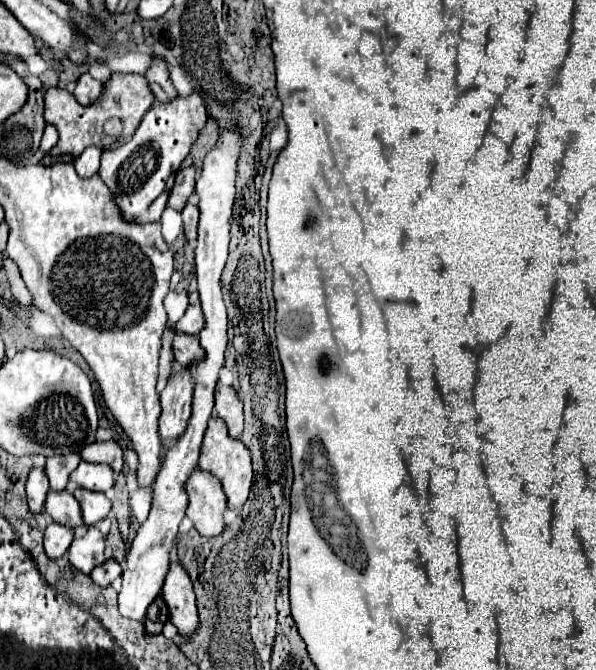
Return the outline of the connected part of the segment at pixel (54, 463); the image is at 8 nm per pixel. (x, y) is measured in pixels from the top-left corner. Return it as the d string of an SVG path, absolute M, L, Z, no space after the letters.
M75 452L47 458L45 474L47 474L47 478L49 478L51 490L55 490L55 492L67 490L69 476L71 476L71 472L75 470L75 466L79 466L79 462L81 462L81 456L75 454Z

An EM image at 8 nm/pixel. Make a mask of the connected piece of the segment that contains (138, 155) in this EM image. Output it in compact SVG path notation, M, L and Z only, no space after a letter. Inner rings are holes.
M199 92L175 96L169 102L155 102L143 116L133 138L101 156L99 176L117 196L117 204L129 222L155 222L167 204L167 182L181 168L199 132L207 124L207 108ZM163 196L163 198L161 198Z

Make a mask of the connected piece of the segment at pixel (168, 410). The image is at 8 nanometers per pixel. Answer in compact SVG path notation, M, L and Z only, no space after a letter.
M177 372L169 378L167 386L159 394L161 416L159 416L159 438L167 450L173 442L181 438L191 418L193 384L189 374Z

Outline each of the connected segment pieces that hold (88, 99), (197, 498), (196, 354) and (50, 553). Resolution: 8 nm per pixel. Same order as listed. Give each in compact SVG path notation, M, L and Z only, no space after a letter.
M81 74L73 94L79 104L93 104L101 96L101 88L103 88L103 82L91 78L91 74Z
M195 470L195 476L187 482L189 508L187 516L193 520L197 532L207 538L215 538L225 530L223 514L227 510L227 494L215 476L207 476L203 470Z
M177 334L175 336L173 354L175 354L175 360L183 366L191 366L195 362L201 362L205 356L203 348L199 344L199 338L191 336L191 334Z
M49 524L45 530L45 554L51 560L57 560L61 556L65 556L65 552L69 550L73 542L73 532L69 528L63 528L61 524Z

